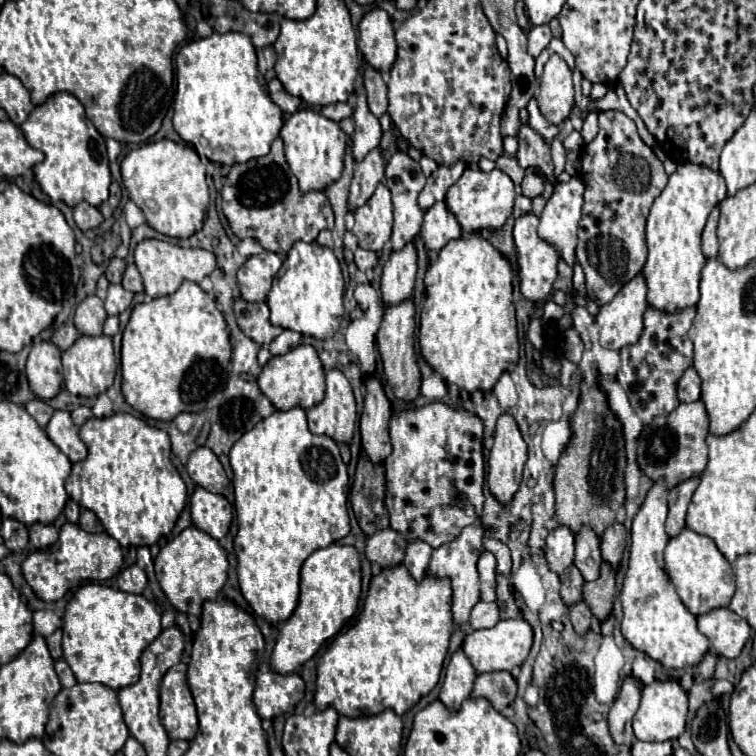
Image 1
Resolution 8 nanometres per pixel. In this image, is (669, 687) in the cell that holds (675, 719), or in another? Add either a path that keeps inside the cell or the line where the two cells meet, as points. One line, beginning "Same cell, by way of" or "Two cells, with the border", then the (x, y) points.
Same cell, by way of (660, 706)

